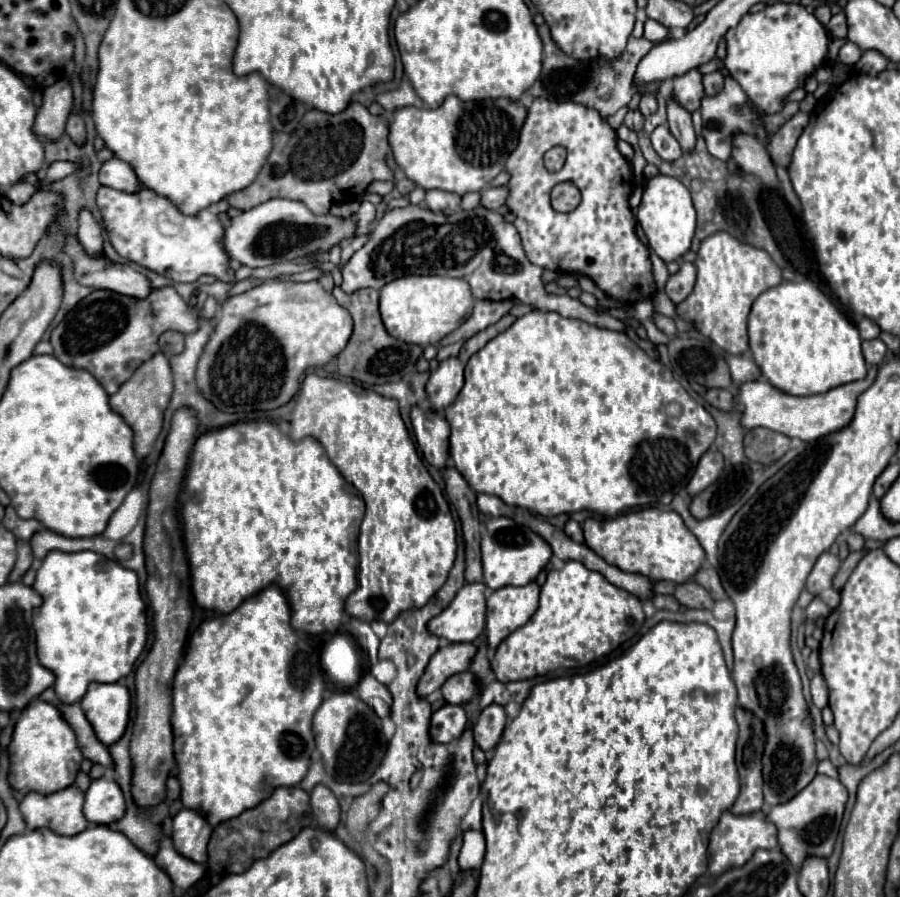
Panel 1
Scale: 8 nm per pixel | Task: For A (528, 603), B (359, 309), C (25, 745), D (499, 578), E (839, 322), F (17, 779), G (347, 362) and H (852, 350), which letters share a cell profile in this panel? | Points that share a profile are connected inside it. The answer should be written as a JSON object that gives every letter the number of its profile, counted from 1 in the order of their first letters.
{"A":1,"B":2,"C":3,"D":4,"E":5,"F":3,"G":2,"H":5}

